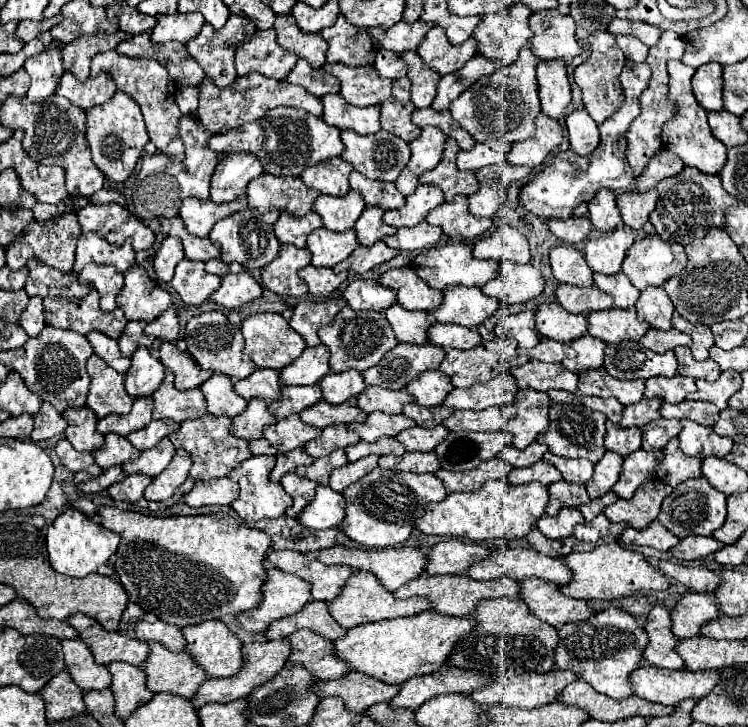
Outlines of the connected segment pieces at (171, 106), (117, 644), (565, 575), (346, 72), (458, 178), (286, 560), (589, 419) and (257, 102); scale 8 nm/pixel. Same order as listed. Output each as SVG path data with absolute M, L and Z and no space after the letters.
M110 50L110 52L94 56L94 60L92 60L92 74L90 76L94 78L100 72L106 72L114 80L118 92L128 94L140 106L144 122L148 126L150 142L156 144L158 152L170 156L174 162L182 162L182 158L184 158L184 144L182 144L180 134L178 134L178 120L180 120L182 114L180 114L178 106L176 106L176 94L174 94L174 88L172 88L172 84L168 80L166 68L162 68L152 58L134 60L134 58L118 56L116 50Z
M74 614L66 620L72 628L78 630L78 638L90 648L94 660L98 664L108 666L114 660L128 662L132 666L142 666L146 656L148 656L148 644L142 640L126 638L118 632L108 632L96 624L96 620L84 616L84 614Z
M504 548L494 550L488 558L474 562L466 576L472 580L494 580L508 576L516 582L526 578L542 578L546 582L554 582L556 586L568 584L572 572L562 564L560 558L544 556L532 548Z
M336 62L322 68L340 80L340 94L348 104L378 106L390 96L390 80L382 80L372 66L352 68Z
M448 138L440 164L434 170L424 172L420 176L420 184L436 184L438 188L442 188L448 202L454 200L454 196L458 196L458 194L470 196L478 190L478 180L476 180L474 172L462 172L456 168L458 150L460 148L458 148L456 140Z
M278 550L268 554L268 562L288 574L294 574L310 584L310 600L334 600L342 590L342 582L354 572L346 566L326 566L314 554L300 554L292 550Z
M552 404L550 406L550 428L542 436L538 436L538 440L544 442L548 450L556 456L586 458L596 464L606 452L604 422L606 422L606 416L602 416L602 412L594 412L586 408L584 404Z
M246 74L246 76L238 76L234 80L234 84L230 84L224 90L214 88L214 84L208 78L204 78L202 84L200 84L200 104L198 104L198 110L196 110L196 118L202 122L202 126L208 132L224 134L232 128L238 128L240 124L254 122L254 120L262 118L268 110L278 108L278 106L300 108L300 110L310 112L312 116L318 116L318 118L322 116L320 98L314 98L304 88L288 84L286 80L270 80L270 78L260 76L260 74Z

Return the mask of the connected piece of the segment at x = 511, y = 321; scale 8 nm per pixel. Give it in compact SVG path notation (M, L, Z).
M530 310L502 318L496 324L496 334L514 338L518 342L518 346L524 348L524 350L534 348L542 340L542 336L540 336L540 332L536 330L536 324L534 324L534 312L530 312Z

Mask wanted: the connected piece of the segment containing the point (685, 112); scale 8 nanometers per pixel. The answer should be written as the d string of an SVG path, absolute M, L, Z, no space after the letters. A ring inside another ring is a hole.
M670 60L670 64L668 64L668 74L670 74L670 84L668 84L670 98L668 100L676 104L676 114L664 124L662 144L666 150L680 156L686 166L694 166L706 174L718 174L726 164L726 146L722 142L714 140L710 126L706 122L706 110L702 106L698 106L698 102L690 90L690 78L694 76L694 72L696 72L694 68L682 64L680 60Z

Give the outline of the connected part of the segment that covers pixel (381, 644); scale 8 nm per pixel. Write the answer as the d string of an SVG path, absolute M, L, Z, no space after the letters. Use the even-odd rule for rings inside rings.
M422 612L416 616L408 618L392 618L392 620L380 620L380 622L368 622L362 626L354 626L346 632L344 638L338 638L334 642L334 654L348 664L350 672L360 672L366 674L374 680L380 680L384 684L404 684L406 680L414 676L424 676L432 674L434 670L442 668L446 662L446 656L452 652L454 644L466 636L474 628L472 618L452 618L452 616L442 616L438 612Z

